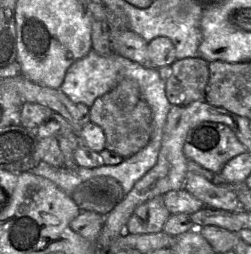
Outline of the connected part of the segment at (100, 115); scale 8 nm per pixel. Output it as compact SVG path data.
M122 80L115 88L98 97L90 107L90 121L102 128L106 143L105 149L115 152L123 159L131 157L143 149L150 141L152 133L153 114L150 106L143 98L136 81Z

